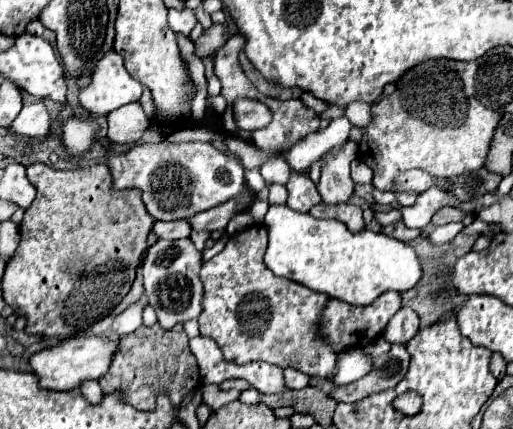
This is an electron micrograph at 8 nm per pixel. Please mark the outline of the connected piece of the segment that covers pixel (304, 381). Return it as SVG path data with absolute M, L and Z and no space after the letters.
M286 368L286 370L284 370L284 382L286 382L286 388L290 388L290 390L300 390L300 388L308 386L310 378L308 378L306 374L300 374L298 370Z

